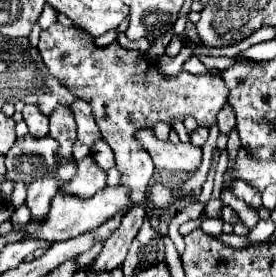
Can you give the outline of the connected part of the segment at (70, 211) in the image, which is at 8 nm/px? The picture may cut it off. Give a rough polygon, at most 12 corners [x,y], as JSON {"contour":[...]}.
{"contour":[[123,185],[79,199],[59,191],[29,237],[49,243],[103,225],[135,207]]}

